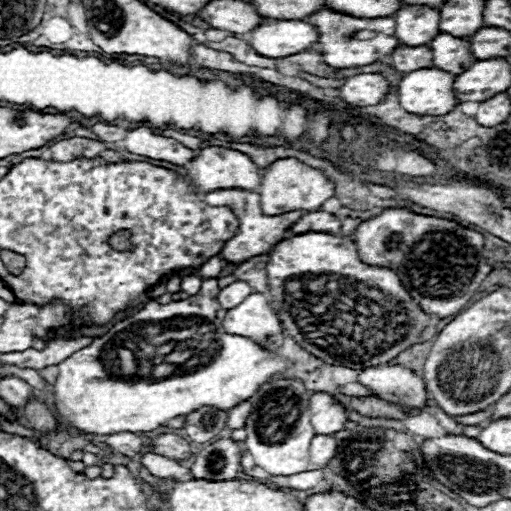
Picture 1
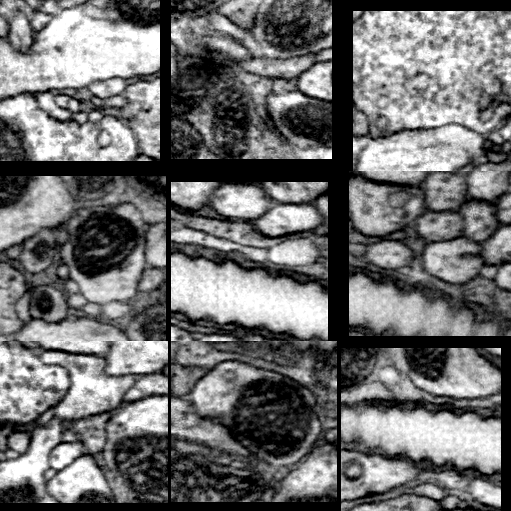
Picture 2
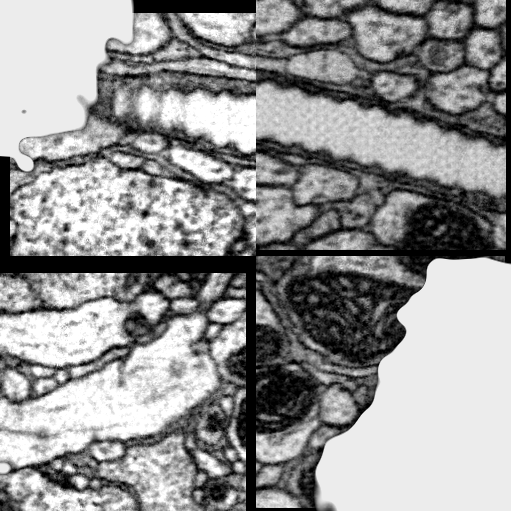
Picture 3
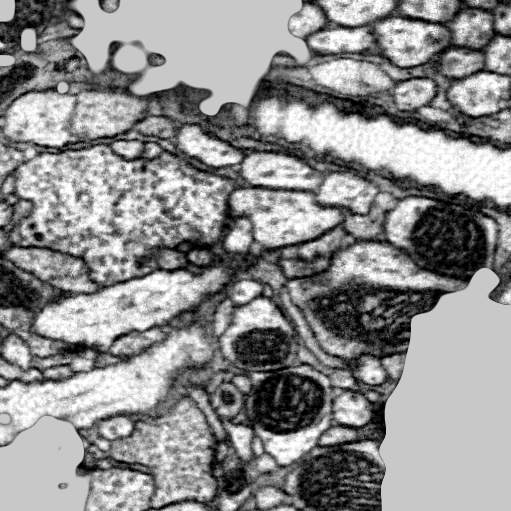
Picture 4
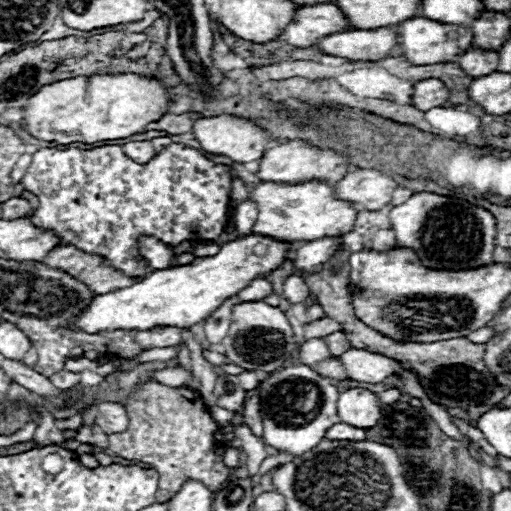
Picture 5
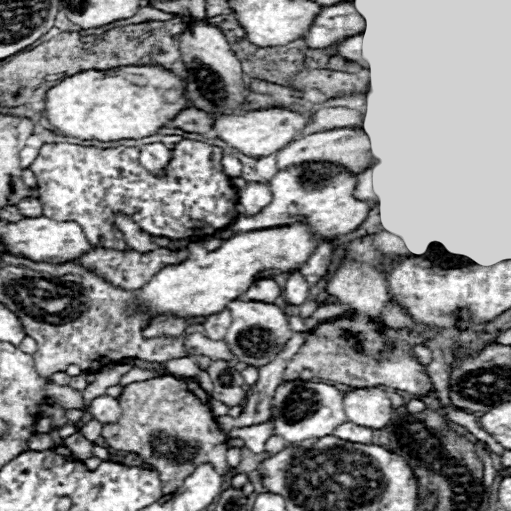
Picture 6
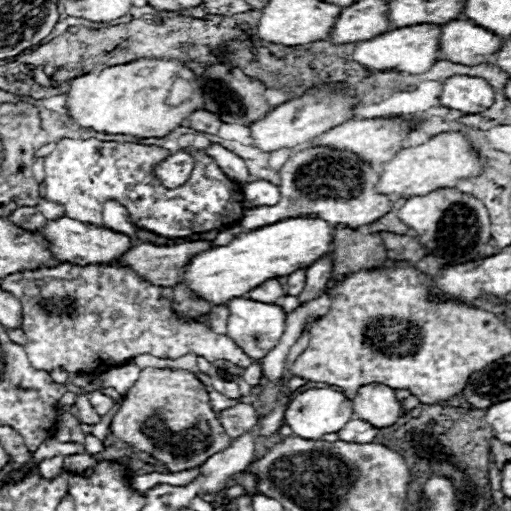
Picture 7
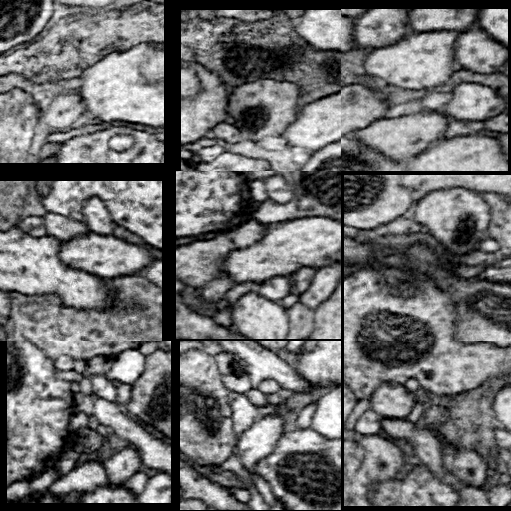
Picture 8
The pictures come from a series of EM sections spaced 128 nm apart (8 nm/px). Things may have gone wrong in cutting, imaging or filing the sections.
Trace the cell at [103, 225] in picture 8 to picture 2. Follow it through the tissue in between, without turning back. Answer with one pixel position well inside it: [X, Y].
[19, 442]

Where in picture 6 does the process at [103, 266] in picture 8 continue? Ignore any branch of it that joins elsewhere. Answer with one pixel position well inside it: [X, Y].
[42, 240]

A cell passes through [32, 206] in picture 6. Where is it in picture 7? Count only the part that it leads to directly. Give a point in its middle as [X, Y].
[52, 211]

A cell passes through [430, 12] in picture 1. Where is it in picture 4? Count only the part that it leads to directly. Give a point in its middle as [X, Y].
[474, 29]

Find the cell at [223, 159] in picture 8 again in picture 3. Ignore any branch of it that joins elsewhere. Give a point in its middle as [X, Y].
[125, 161]

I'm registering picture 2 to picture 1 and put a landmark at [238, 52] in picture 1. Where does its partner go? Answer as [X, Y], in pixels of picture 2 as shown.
[224, 234]

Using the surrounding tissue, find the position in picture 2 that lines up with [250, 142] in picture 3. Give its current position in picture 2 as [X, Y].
[227, 311]

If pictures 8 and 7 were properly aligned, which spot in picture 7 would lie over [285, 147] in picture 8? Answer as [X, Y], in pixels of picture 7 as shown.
[275, 138]

